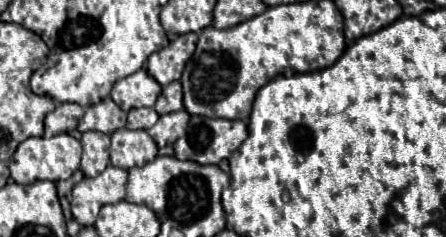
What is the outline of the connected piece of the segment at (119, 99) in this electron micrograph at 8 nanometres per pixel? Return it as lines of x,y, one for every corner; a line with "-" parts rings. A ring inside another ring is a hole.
143,68
139,72
119,80
111,90
113,102
125,112
129,112
131,108
153,106
159,94
161,94
159,82
155,82
155,78
151,78
147,74
147,70
143,70

